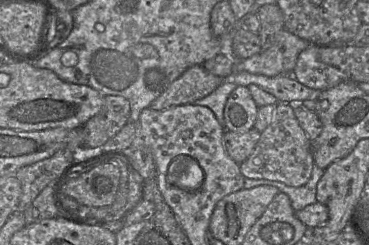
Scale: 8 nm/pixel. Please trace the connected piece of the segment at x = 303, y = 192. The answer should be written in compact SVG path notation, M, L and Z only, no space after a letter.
M314 164L312 175L309 181L301 187L287 186L279 181L271 181L266 179L245 179L244 189L250 189L258 186L273 186L279 192L286 194L291 201L291 205L295 212L302 210L308 205L314 204L316 200L317 184L322 177L324 170Z

